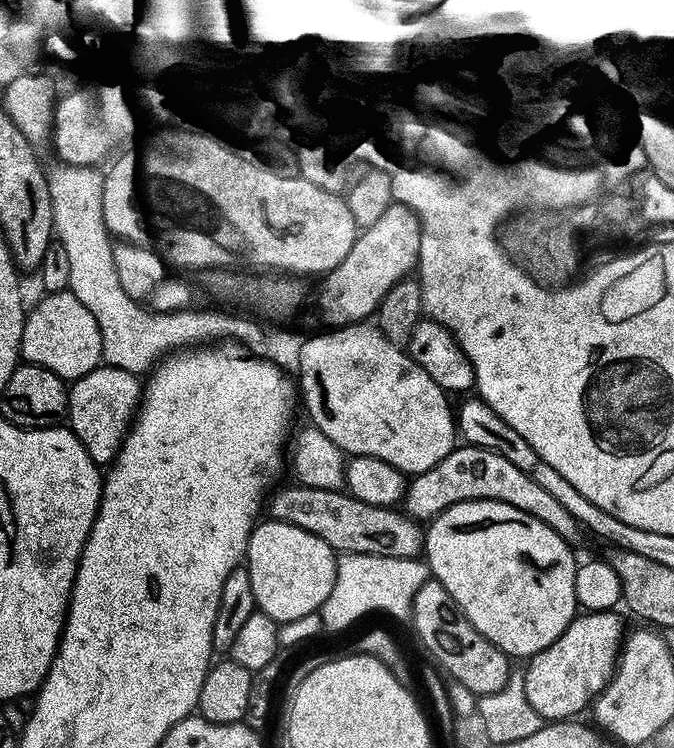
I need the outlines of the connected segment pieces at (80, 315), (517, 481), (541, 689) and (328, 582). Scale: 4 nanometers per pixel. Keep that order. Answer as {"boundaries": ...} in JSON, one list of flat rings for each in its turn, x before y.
{"boundaries":[[[71,290,47,293,42,298,25,317,20,343,21,359,58,374,66,382,84,377,90,370,99,367,103,359,101,331,90,310,78,302]],[[470,443,453,448,446,458,442,458,442,462,430,470,413,475,407,481,402,508,417,522,431,522,450,506,467,500,506,502,506,506,514,506,514,510,522,510,546,522,546,526,550,526,550,530,554,530,554,534,562,537,567,544,579,545,582,526,572,517,570,510,562,506,562,502,555,500,550,490,538,486,530,474,522,474,522,470,518,470,514,462,502,458,502,454]],[[615,611,584,612,562,630,560,637,546,650,527,661,528,669,522,672,526,698,548,722,568,722,580,711,587,709,612,680,620,658,626,627]],[[261,519,250,534,246,553,257,609,277,622,300,619,319,610,336,581,337,559,337,553,322,538,281,520]]]}

